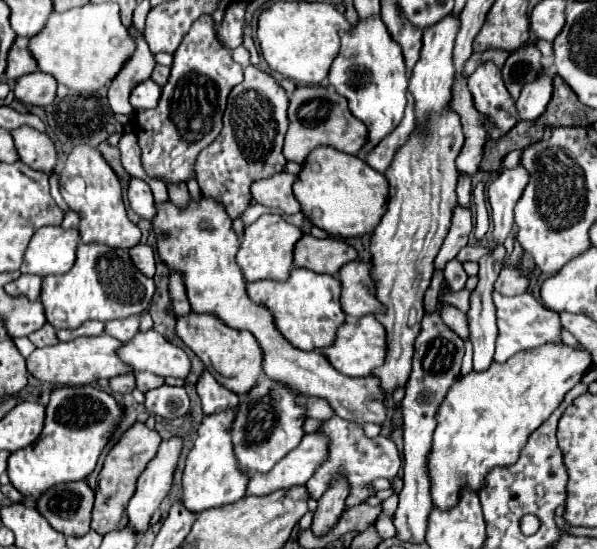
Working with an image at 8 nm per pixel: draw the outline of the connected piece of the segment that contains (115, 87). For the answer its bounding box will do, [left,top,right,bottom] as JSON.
[108,28,154,114]

